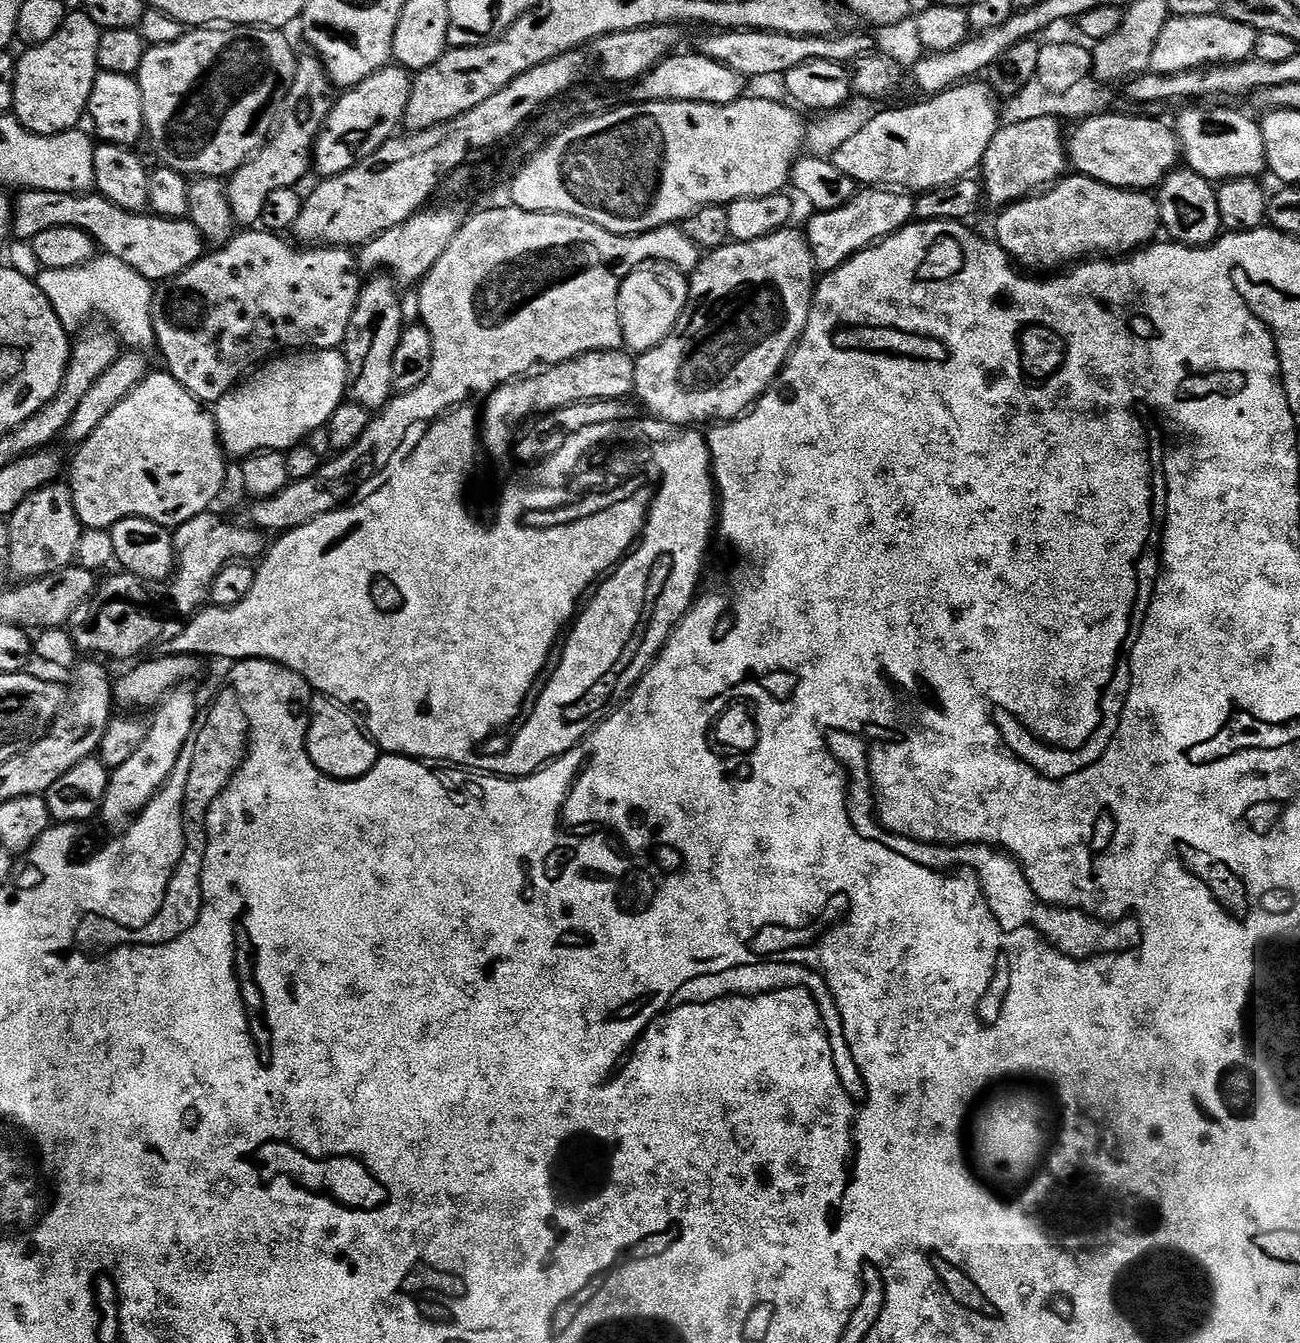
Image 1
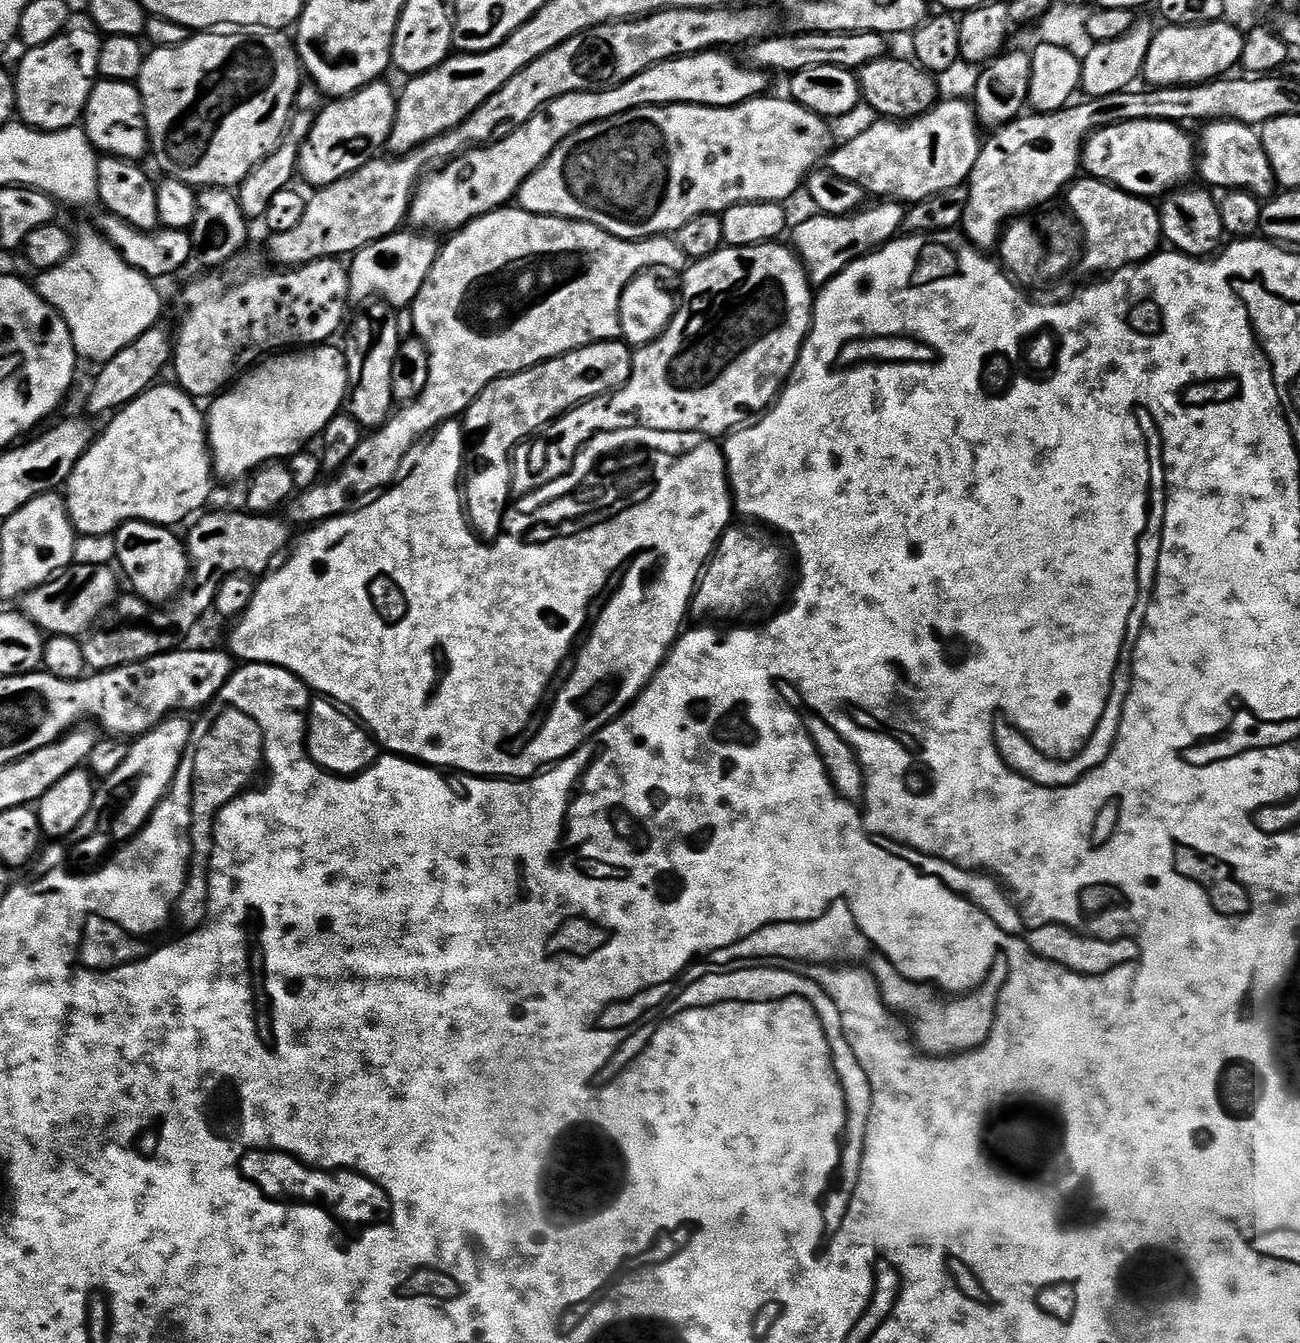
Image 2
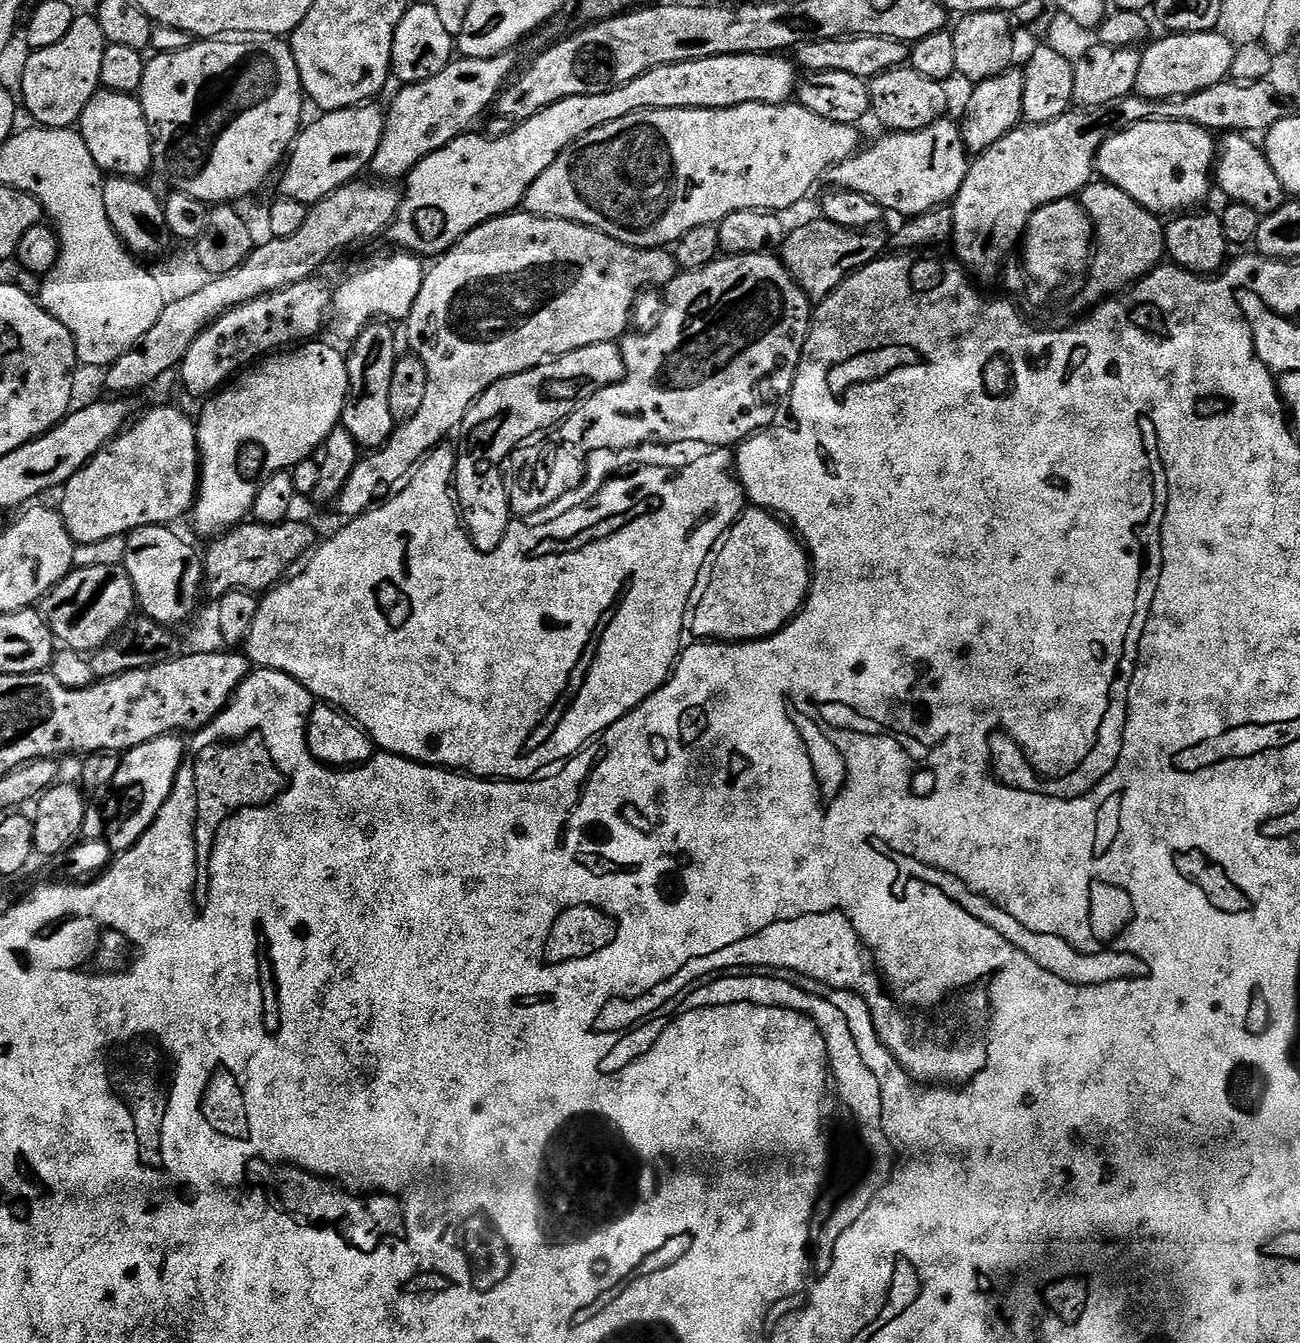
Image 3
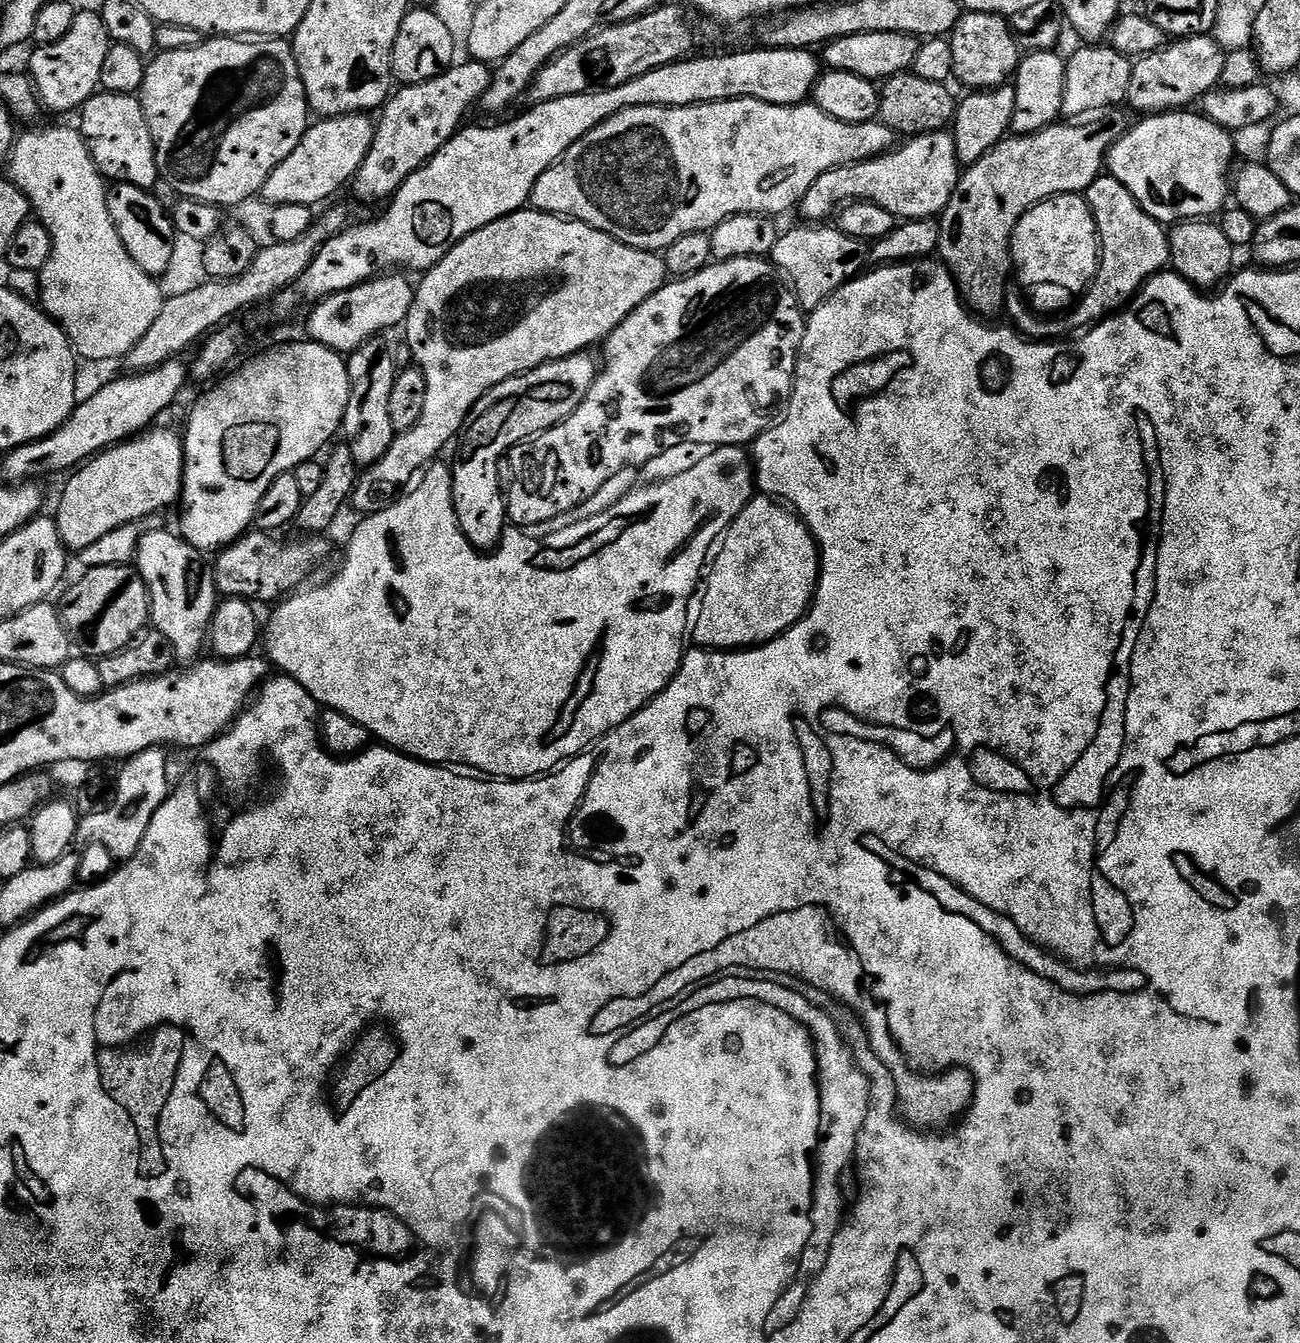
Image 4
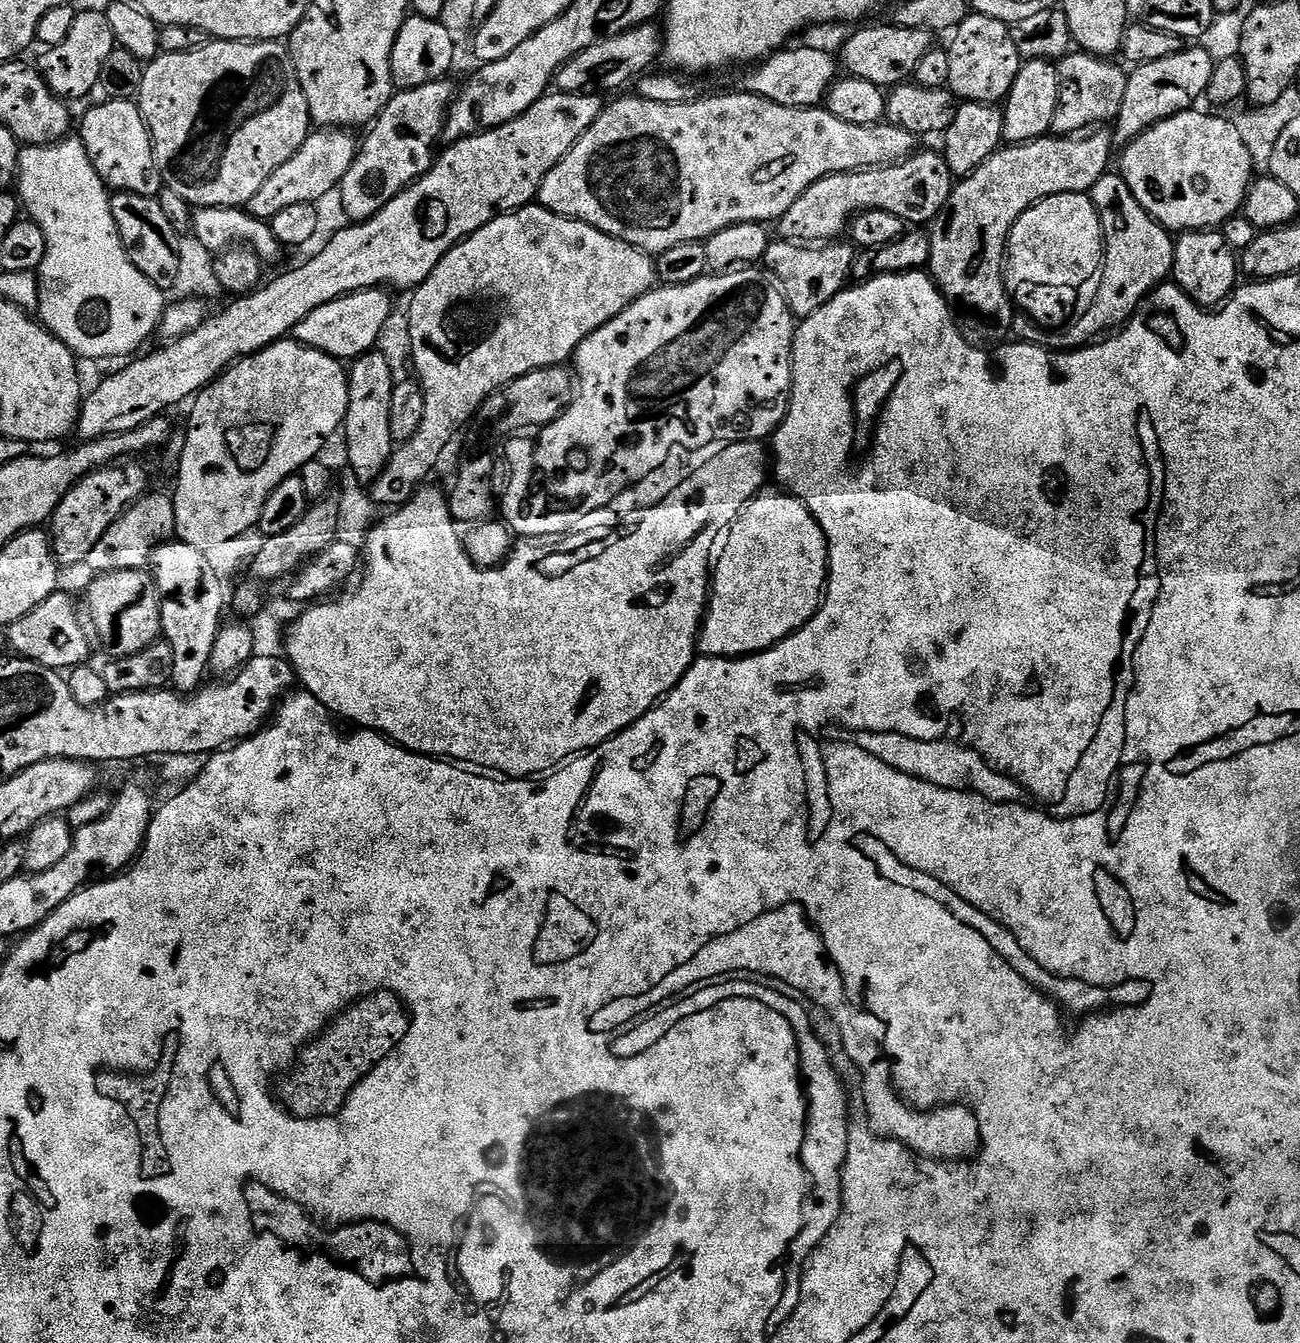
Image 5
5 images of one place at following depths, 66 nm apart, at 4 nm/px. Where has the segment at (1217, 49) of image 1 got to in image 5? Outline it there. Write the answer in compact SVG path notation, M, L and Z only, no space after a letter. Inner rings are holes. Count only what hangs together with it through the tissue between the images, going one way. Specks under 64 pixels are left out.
M1190 46L1178 55L1133 67L1126 86L1126 98L1122 98L1122 110L1114 121L1115 143L1127 146L1153 125L1169 120L1179 112L1189 111L1195 105L1192 103L1207 93L1212 65L1212 58L1204 48Z

